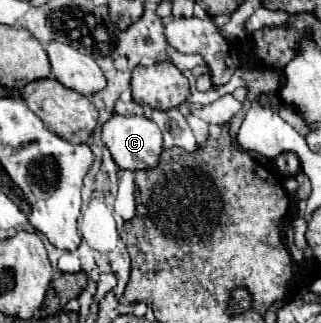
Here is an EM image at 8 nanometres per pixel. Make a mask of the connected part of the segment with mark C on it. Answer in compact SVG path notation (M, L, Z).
M113 115L105 125L103 125L103 135L101 135L103 143L107 145L107 149L111 151L113 161L121 167L121 169L149 169L155 167L159 161L159 155L163 151L163 139L161 139L161 131L159 127L155 127L155 123L151 123L151 119L147 117L139 117L139 115Z

